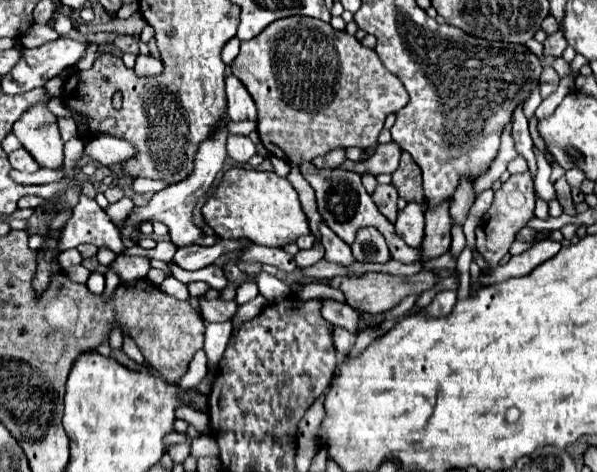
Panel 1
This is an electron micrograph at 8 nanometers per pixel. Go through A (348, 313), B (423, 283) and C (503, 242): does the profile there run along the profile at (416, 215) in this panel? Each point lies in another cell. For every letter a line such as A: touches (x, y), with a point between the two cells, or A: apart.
A: apart
B: apart
C: apart

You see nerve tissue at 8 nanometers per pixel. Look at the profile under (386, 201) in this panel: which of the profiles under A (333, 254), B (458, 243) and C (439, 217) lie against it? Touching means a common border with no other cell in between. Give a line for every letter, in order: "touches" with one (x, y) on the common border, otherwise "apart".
A: apart
B: apart
C: apart

